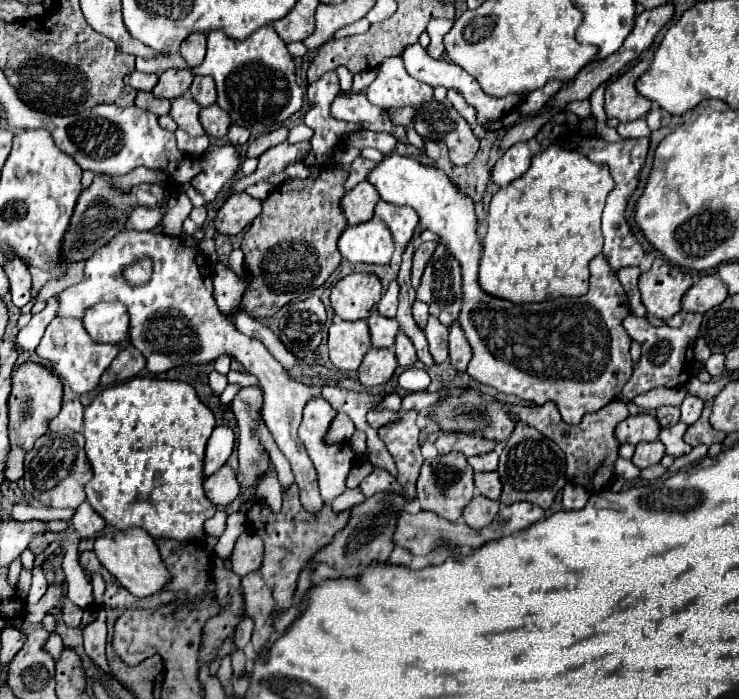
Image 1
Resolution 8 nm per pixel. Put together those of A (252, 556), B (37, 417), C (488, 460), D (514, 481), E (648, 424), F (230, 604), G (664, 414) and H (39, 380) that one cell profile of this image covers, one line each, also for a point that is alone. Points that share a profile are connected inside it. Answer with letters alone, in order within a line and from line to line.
A
B H
C
D
E
F
G

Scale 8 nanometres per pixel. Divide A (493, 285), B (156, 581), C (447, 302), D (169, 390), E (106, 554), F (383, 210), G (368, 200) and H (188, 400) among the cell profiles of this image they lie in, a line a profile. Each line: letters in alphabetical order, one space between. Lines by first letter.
A
B E
C
D H
F
G

